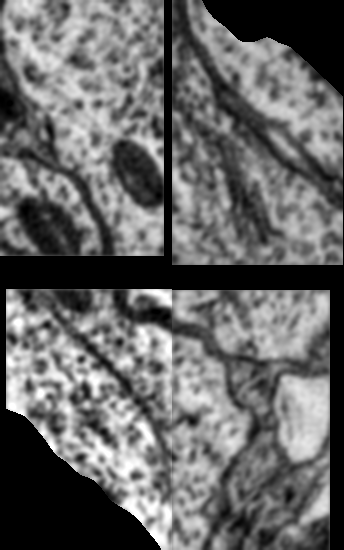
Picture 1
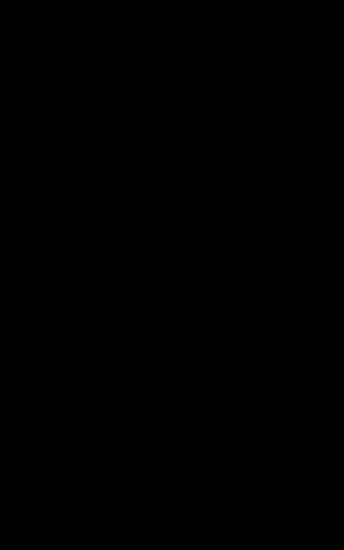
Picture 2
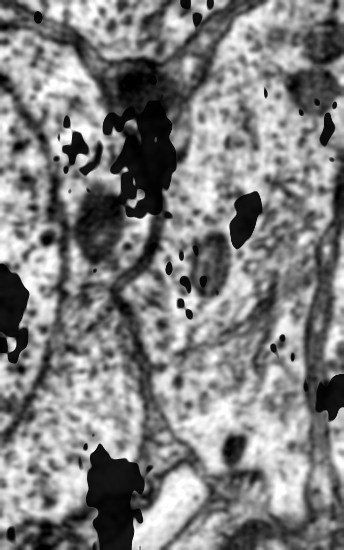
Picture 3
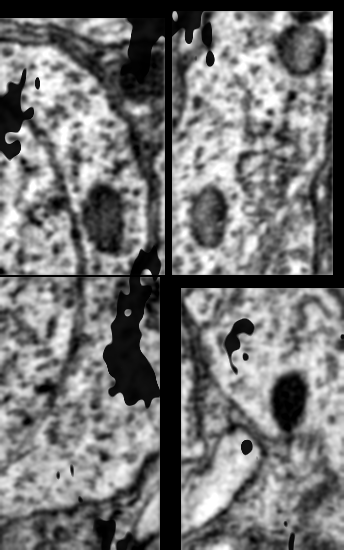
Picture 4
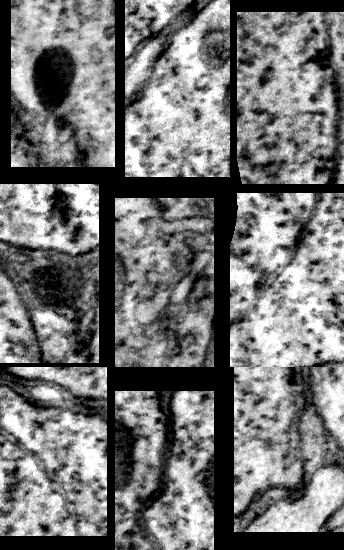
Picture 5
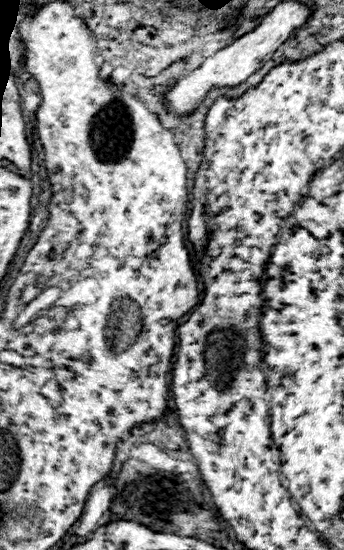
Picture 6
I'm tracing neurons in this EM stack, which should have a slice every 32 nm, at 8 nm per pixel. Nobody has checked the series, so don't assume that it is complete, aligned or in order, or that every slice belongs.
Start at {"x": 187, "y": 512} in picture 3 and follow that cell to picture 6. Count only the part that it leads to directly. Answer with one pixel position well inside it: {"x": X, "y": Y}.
{"x": 244, "y": 56}

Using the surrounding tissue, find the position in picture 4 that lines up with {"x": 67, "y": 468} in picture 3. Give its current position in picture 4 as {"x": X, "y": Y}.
{"x": 110, "y": 434}

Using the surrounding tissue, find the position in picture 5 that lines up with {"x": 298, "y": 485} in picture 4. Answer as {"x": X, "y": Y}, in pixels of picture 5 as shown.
{"x": 50, "y": 150}

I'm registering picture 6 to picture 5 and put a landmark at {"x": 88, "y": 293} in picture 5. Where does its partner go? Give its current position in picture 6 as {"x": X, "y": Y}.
{"x": 120, "y": 483}

